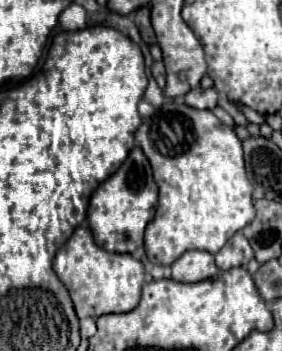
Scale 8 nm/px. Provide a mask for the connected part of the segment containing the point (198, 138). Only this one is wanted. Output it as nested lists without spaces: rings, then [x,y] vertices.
[[[180,98],[168,100],[154,112],[154,116],[142,120],[142,126],[136,130],[136,140],[150,160],[154,180],[160,188],[158,208],[146,226],[144,238],[150,262],[170,266],[186,250],[208,250],[210,254],[216,254],[238,230],[252,222],[256,208],[252,202],[253,186],[248,184],[242,144],[234,130],[224,126],[210,110],[190,108]]]

